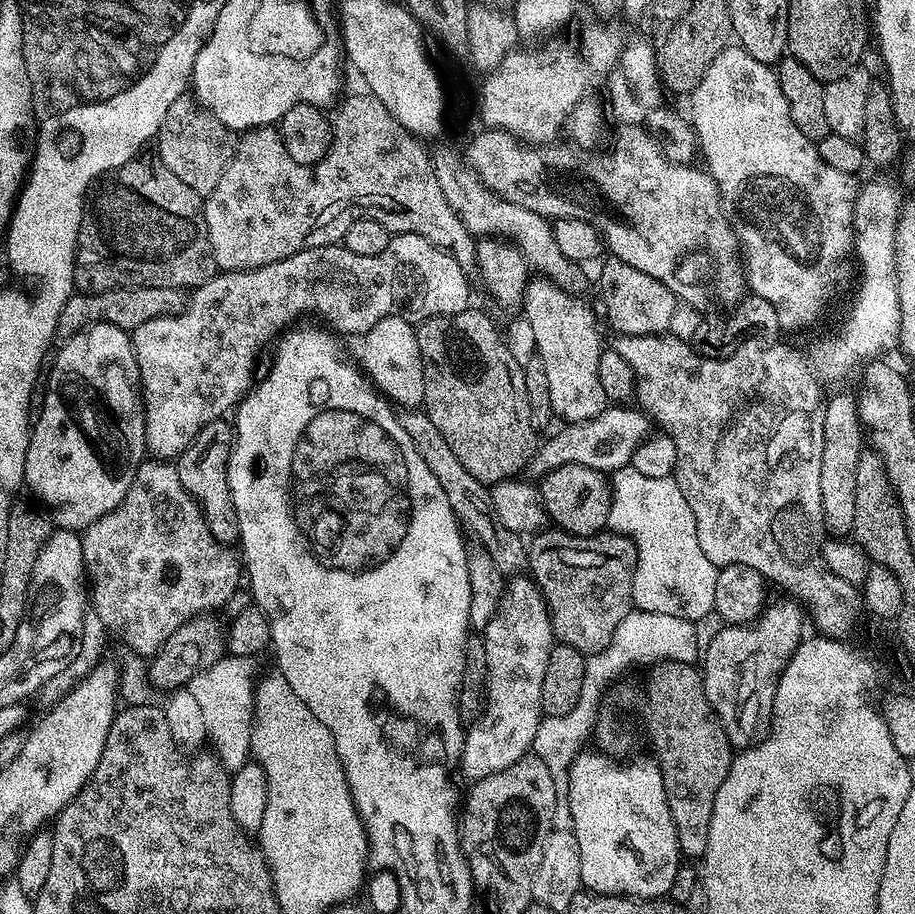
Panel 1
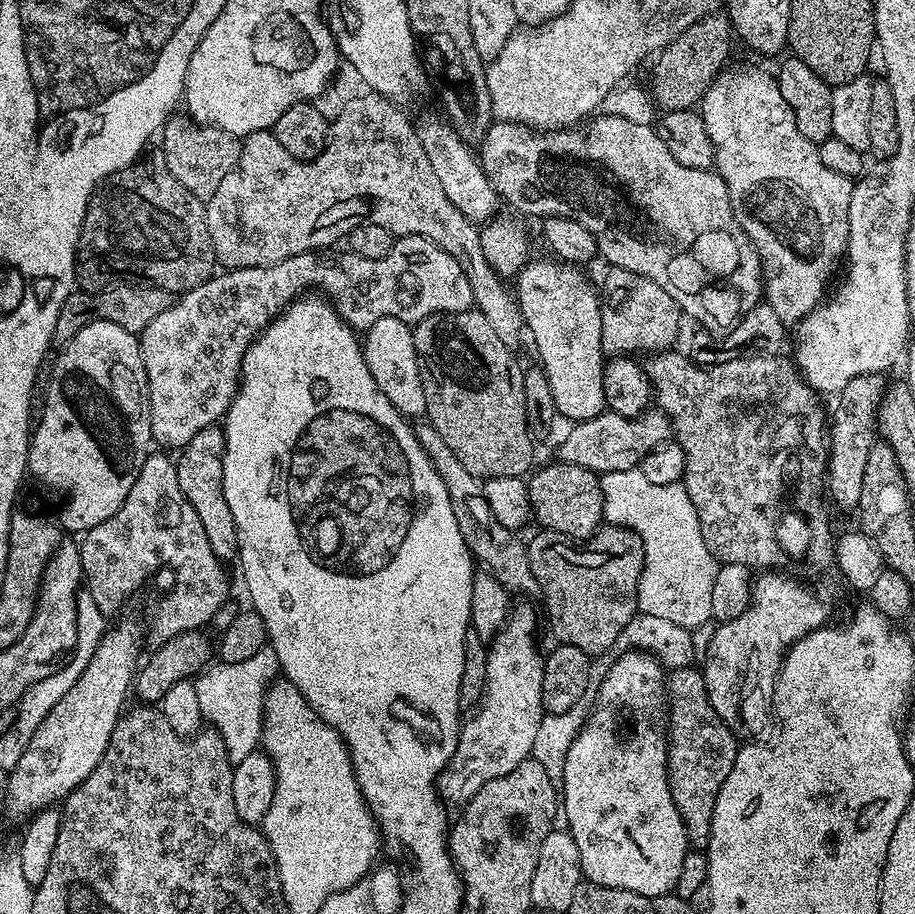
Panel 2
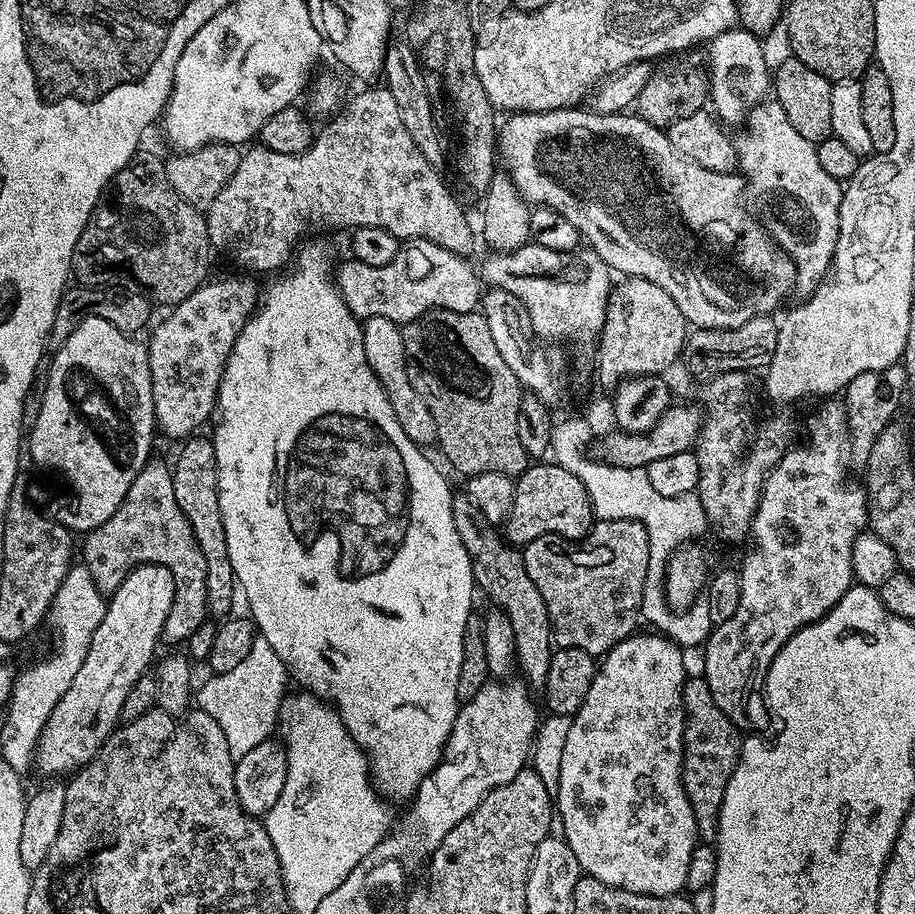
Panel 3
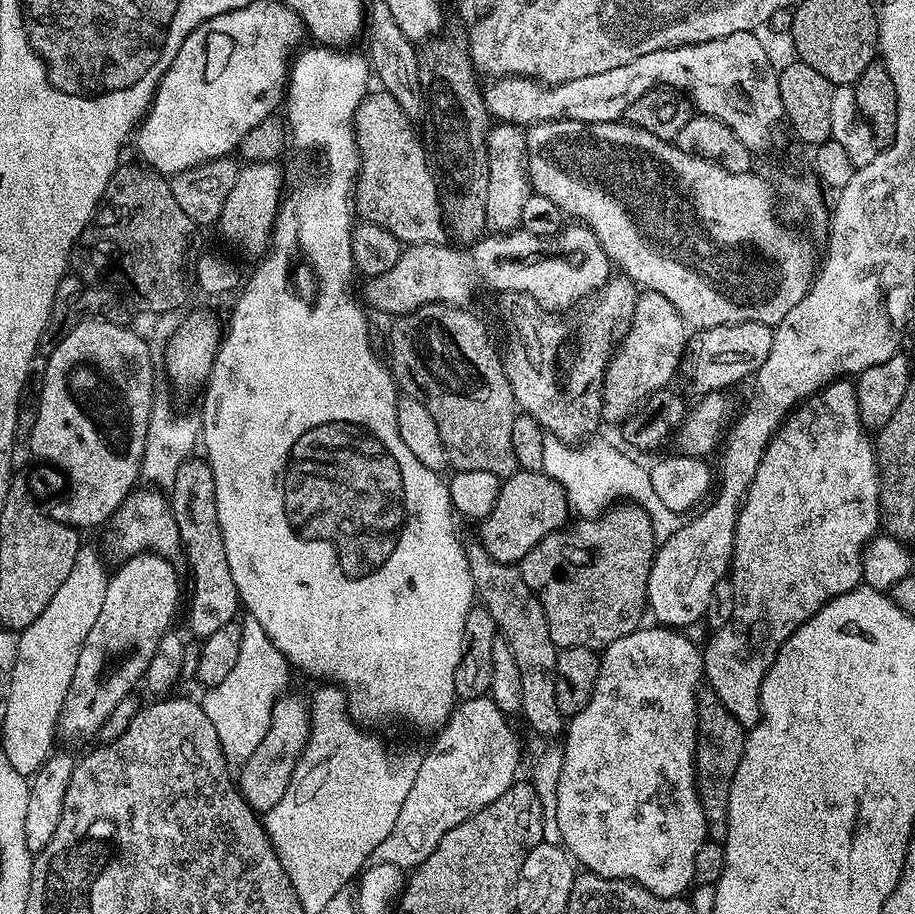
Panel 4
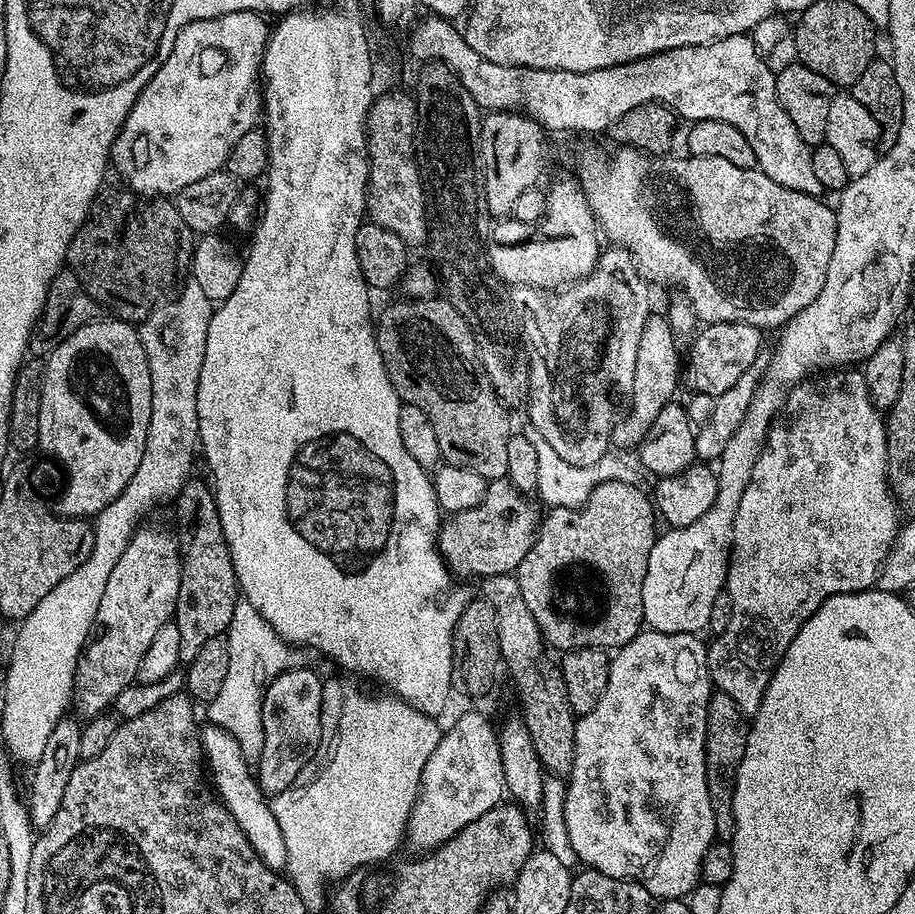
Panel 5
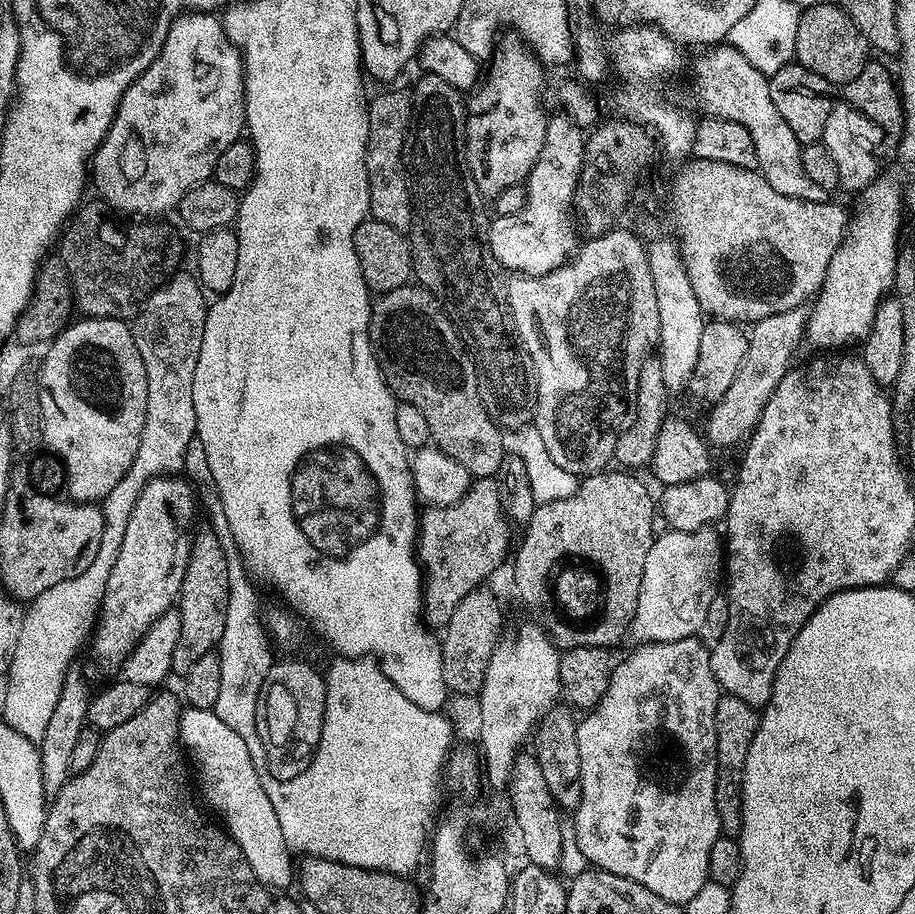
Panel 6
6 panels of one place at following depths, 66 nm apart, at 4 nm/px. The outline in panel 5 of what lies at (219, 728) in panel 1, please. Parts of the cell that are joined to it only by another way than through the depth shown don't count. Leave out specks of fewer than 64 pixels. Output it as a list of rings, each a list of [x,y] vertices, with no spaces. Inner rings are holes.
[[[280,639],[280,646],[252,646],[254,656],[242,656],[242,660],[230,656],[226,679],[218,695],[207,705],[209,720],[215,727],[226,730],[235,738],[242,756],[250,766],[259,763],[262,746],[265,745],[265,731],[262,730],[261,702],[264,692],[274,678],[290,668],[310,668],[314,674],[327,678],[335,675],[335,663],[314,647],[287,645]]]

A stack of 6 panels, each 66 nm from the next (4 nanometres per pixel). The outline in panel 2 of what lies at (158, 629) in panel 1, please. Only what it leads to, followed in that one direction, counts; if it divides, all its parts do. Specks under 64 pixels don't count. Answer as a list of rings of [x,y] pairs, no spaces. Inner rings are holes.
[[[149,454],[146,462],[142,462],[142,470],[138,470],[138,478],[134,478],[134,486],[130,486],[130,494],[126,494],[126,502],[114,514],[114,518],[106,518],[106,522],[98,522],[89,532],[83,533],[79,541],[80,561],[84,571],[83,583],[98,605],[98,610],[106,618],[112,615],[139,590],[147,576],[155,574],[159,568],[169,568],[172,571],[172,589],[160,600],[156,613],[152,616],[148,628],[146,624],[146,640],[152,646],[170,642],[183,632],[193,632],[201,629],[216,616],[216,611],[228,600],[228,576],[224,573],[225,565],[220,557],[210,550],[210,538],[206,538],[206,530],[202,530],[202,522],[198,514],[194,514],[194,506],[186,502],[182,490],[178,486],[178,474],[171,455]]]

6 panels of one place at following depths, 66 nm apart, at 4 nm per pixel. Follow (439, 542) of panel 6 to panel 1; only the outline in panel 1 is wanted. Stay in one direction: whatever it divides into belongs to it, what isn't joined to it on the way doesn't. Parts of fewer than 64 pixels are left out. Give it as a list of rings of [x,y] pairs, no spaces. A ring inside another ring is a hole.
[[[567,464],[546,473],[539,481],[538,487],[540,496],[544,499],[544,510],[551,523],[563,531],[572,536],[595,536],[608,528],[612,489],[605,473],[586,466]]]

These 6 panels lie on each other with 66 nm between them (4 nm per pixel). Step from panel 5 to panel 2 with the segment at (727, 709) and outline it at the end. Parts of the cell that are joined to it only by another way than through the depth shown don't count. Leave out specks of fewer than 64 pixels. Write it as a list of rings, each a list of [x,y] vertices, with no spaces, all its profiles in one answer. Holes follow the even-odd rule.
[[[694,667],[673,668],[666,676],[666,700],[670,705],[666,716],[668,785],[674,806],[678,806],[678,814],[686,826],[689,845],[704,850],[712,837],[718,790],[722,790],[730,766],[734,766],[738,737],[729,730],[726,722],[722,722],[722,718],[718,718],[718,710],[710,706],[703,671]]]

